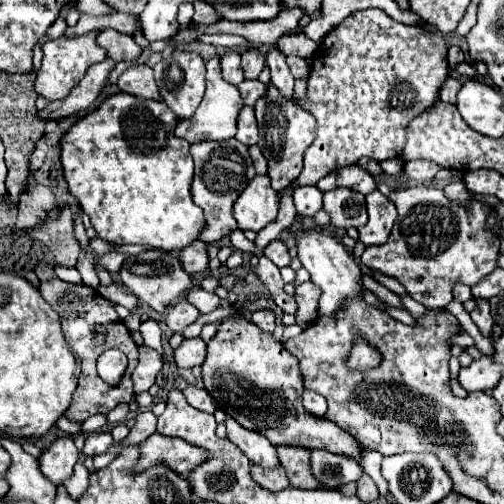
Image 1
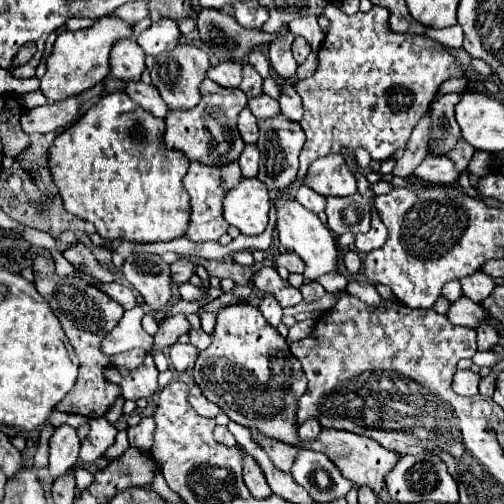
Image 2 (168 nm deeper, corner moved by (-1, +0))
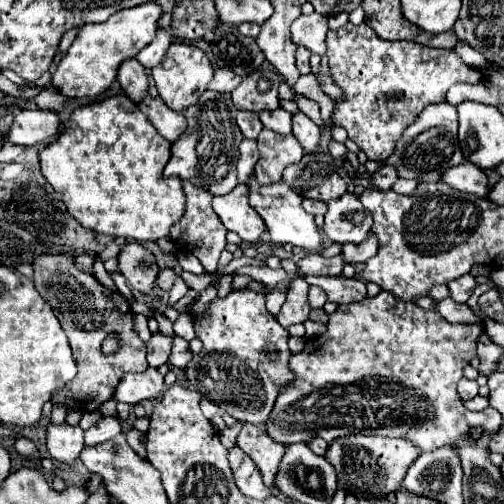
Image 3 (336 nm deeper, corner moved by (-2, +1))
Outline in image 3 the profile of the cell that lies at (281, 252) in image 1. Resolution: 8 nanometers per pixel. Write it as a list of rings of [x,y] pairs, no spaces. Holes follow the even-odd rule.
[[[308,254],[298,262],[298,268],[302,274],[312,274],[312,276],[340,276],[344,268],[342,256],[334,258],[324,258],[320,254]]]

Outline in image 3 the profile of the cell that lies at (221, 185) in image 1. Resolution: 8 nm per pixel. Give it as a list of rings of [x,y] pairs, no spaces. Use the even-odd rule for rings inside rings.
[[[184,184],[184,194],[186,194],[186,210],[184,216],[170,228],[170,238],[178,248],[194,254],[206,272],[214,274],[218,268],[220,254],[226,248],[226,228],[222,228],[222,222],[218,220],[218,216],[214,216],[214,210],[210,208],[210,200],[214,196],[202,192],[202,188],[194,188],[192,184]]]

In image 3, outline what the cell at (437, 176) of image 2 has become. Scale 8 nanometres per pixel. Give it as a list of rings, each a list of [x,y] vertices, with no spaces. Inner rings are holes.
[[[470,162],[450,168],[450,172],[446,172],[442,182],[450,184],[456,190],[476,194],[480,198],[488,196],[488,176],[478,166],[474,166]]]

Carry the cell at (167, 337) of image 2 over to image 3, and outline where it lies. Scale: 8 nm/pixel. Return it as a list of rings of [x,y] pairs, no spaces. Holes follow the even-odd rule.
[[[152,334],[152,338],[146,342],[148,346],[148,366],[160,368],[162,364],[168,362],[170,356],[170,340],[168,336],[162,334]]]

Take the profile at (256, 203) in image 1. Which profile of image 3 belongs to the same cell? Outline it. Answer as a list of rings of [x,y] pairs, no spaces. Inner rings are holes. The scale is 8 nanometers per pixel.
[[[238,184],[226,196],[216,196],[212,200],[212,208],[220,222],[226,226],[226,230],[236,232],[242,238],[242,242],[256,244],[260,234],[266,230],[264,220],[248,204],[246,184]]]

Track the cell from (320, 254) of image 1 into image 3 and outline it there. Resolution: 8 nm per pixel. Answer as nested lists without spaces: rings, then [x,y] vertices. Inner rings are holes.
[[[250,176],[248,182],[248,190],[250,190],[250,206],[262,216],[272,242],[280,244],[290,244],[290,246],[300,246],[308,252],[320,252],[322,250],[322,234],[314,224],[314,216],[306,214],[302,208],[302,198],[284,182],[276,182],[276,184],[260,184],[256,180],[256,176]]]

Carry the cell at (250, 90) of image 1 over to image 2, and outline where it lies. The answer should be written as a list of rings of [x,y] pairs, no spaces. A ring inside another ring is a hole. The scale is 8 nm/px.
[[[261,93],[257,97],[251,97],[249,99],[249,109],[253,111],[255,117],[259,119],[265,119],[265,117],[275,117],[279,113],[277,109],[277,99],[269,97],[267,93]]]

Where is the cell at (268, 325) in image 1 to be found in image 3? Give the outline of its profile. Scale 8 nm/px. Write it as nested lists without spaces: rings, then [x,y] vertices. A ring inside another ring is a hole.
[[[278,288],[270,290],[270,292],[266,294],[266,298],[268,298],[266,308],[268,308],[268,312],[270,312],[270,314],[278,314],[278,312],[280,312],[280,308],[282,308],[282,304],[286,302],[286,294],[284,294],[282,290],[278,290]]]

